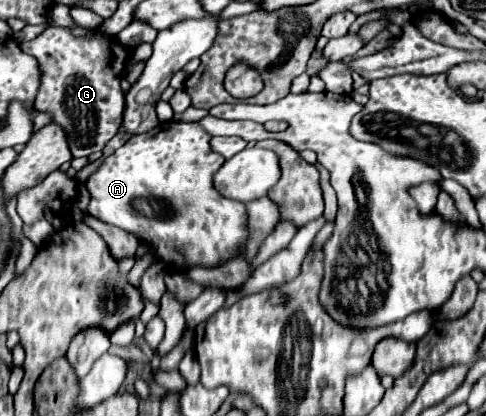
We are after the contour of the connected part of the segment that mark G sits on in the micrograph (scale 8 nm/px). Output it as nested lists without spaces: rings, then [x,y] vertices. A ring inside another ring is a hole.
[[[49,26],[35,40],[23,42],[21,48],[35,56],[41,68],[41,86],[35,98],[37,110],[49,112],[51,118],[65,128],[75,158],[101,152],[123,122],[125,96],[119,82],[127,66],[125,60],[129,60],[131,54],[129,48],[115,38],[73,38],[69,30],[57,26]]]

